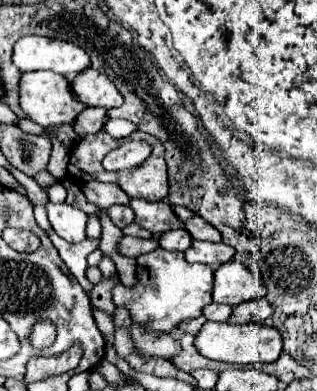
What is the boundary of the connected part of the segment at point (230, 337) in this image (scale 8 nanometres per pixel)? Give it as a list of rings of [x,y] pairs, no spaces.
[[[206,322],[194,338],[196,350],[210,358],[230,364],[254,364],[274,362],[282,352],[282,336],[274,326],[268,324],[230,324],[230,322]]]

